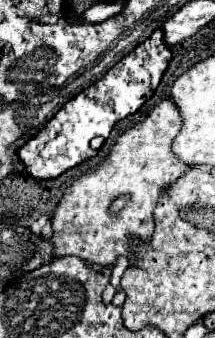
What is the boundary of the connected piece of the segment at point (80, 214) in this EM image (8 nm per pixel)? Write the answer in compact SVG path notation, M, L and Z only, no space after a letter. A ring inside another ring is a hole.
M164 99L164 101L160 101L154 109L152 109L152 113L142 121L142 123L138 123L138 125L134 125L132 129L128 129L128 131L124 131L118 139L116 139L116 143L114 143L114 147L112 147L112 151L110 151L110 155L104 159L104 163L102 165L98 165L94 171L90 171L90 173L84 173L80 179L76 179L68 189L66 189L66 193L62 195L62 199L60 199L60 203L56 205L56 209L54 209L54 213L52 213L52 229L54 229L54 235L52 235L52 245L54 245L54 257L56 259L60 259L60 257L66 257L66 255L76 255L76 257L80 257L80 259L84 259L84 261L88 261L88 263L94 263L94 265L102 265L102 267L112 267L114 263L116 263L116 259L120 257L120 255L126 255L128 259L130 259L130 255L128 255L128 243L132 243L132 239L130 239L130 235L138 235L140 239L150 239L152 237L152 231L154 231L154 223L152 223L152 211L154 211L154 207L156 207L156 203L158 203L158 197L184 173L184 171L188 171L188 165L184 165L184 163L180 163L178 159L176 159L176 155L172 155L172 139L174 139L174 135L180 131L180 117L178 117L178 111L176 111L176 105L172 103L172 99ZM120 195L128 195L130 199L128 199L128 203L124 205L124 209L120 211L120 213L112 213L110 211L110 205L112 205L112 201L116 199L116 197L120 197Z

